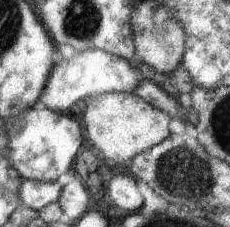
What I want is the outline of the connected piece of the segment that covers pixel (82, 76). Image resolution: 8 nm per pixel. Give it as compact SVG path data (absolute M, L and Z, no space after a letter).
M98 49L77 50L72 58L61 57L59 64L51 68L51 75L47 78L46 89L39 98L39 105L55 112L66 113L79 100L88 101L109 92L133 94L141 80L141 73L125 58Z

